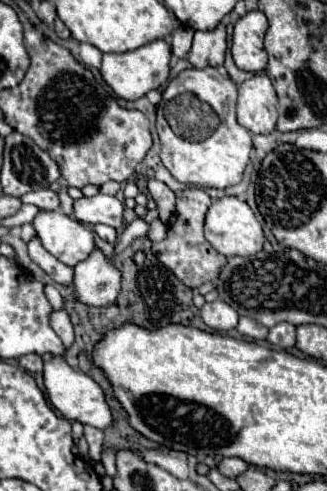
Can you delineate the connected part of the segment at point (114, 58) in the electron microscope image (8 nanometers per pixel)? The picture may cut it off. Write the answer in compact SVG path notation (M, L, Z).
M152 41L146 43L144 47L128 53L106 53L102 57L102 67L100 67L102 79L106 85L116 93L116 97L126 99L126 101L136 101L144 97L148 91L158 89L170 73L170 47L166 41Z

